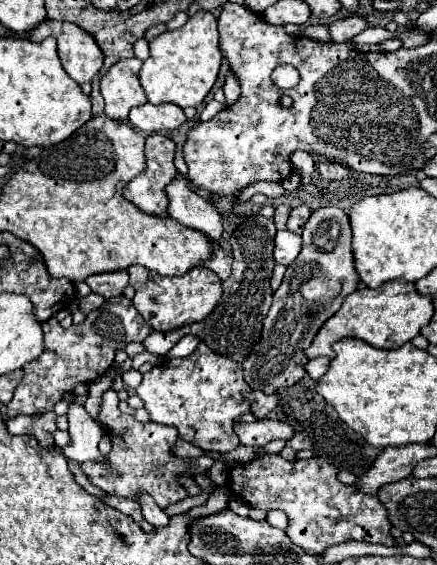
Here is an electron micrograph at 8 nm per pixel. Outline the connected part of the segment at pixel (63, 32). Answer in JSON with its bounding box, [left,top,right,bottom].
[28,19,104,83]

